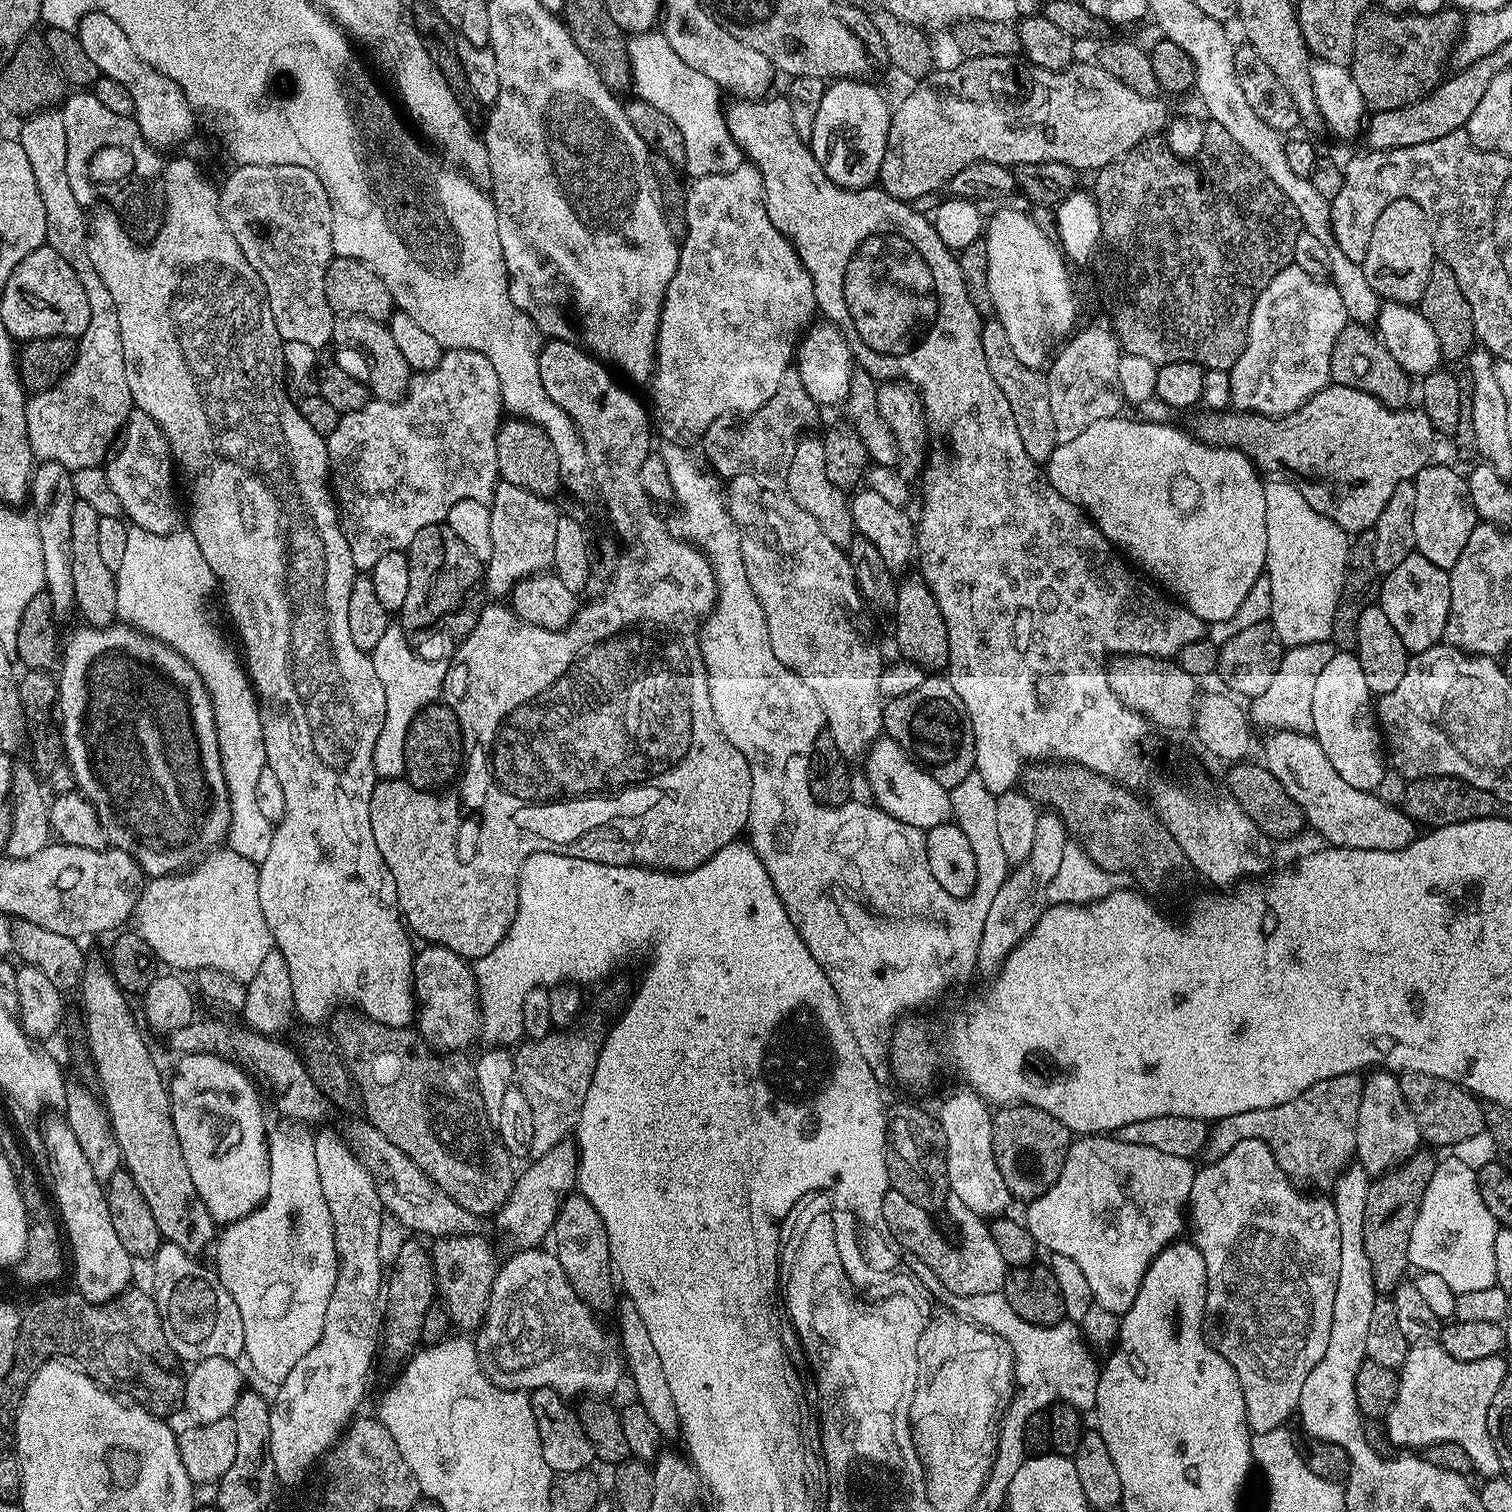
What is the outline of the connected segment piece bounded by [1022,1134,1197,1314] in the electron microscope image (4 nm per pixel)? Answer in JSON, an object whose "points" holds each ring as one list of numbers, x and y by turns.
{"points":[[1084,1134,1079,1138,1073,1139,1072,1145,1068,1147,1066,1162,1062,1166,1062,1174,1058,1174,1058,1182,1046,1190,1037,1200,1027,1201,1028,1208,1022,1215,1022,1223,1030,1230,1030,1234,1036,1239,1037,1245,1041,1249,1049,1248,1049,1253,1068,1255,1078,1264,1086,1276,1086,1281,1090,1284,1090,1290,1093,1291,1095,1303,1101,1308,1110,1310,1117,1314,1123,1314,1130,1310,1134,1298,1138,1294,1138,1286,1146,1274,1146,1270,1154,1262,1154,1258,1169,1244,1177,1239,1180,1231,1186,1228,1186,1209,1188,1208,1188,1199,1190,1190,1194,1186,1194,1178,1197,1169,1192,1168,1193,1161,1186,1156,1178,1154,1166,1154,1162,1150,1154,1150,1154,1146,1134,1146,1130,1142,1122,1142,1108,1134]]}

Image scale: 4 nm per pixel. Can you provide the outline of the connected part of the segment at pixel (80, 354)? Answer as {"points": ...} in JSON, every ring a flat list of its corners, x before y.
{"points":[[45,110,36,113,34,116,27,117,21,124,24,125,20,128,18,139,22,146,22,150,26,150,26,159,30,161,30,170,34,172,34,183,38,185,38,194,42,198,42,206,46,210,47,247,58,250,58,254,62,254,62,258,66,258,66,262,70,262,74,274,78,274,78,278,82,282,82,290,86,290,86,302,90,302,90,322,86,326,86,330,78,338,76,357,70,366,70,370,50,390,37,392,27,397,24,405,24,409,26,410,26,434,30,438,32,454,37,461,43,462,49,460,50,462,56,462,58,466,64,466,68,468,69,472,74,473,83,468,95,468,105,459,104,451,106,451,108,447,111,449,114,441,121,435,124,425,128,422,128,417,131,416,134,411,134,405,132,403,132,395,130,394,130,386,126,386,126,362,122,354,122,330,118,330,118,310,114,307,114,298,110,298,110,290,106,290,106,286,102,286,102,278,98,278,98,272,94,270,94,264,90,262,90,254,88,253,89,221,86,219,86,216,84,220,84,208,80,205,79,198,76,197,79,196,77,189,70,186,70,178,66,175,66,126,62,126,62,114,59,110]]}

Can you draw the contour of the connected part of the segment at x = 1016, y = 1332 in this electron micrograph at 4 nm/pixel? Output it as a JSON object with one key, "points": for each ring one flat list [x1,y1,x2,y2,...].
{"points":[[1003,1291,991,1292,990,1294,974,1294,973,1296,959,1296,958,1294,949,1292,947,1295,945,1295,942,1304,945,1309,956,1313,961,1317,971,1318,973,1321,975,1321,976,1324,988,1329,989,1332,1001,1333,1005,1339,1011,1341,1013,1362,1015,1364,1015,1392,1012,1396,1012,1402,1009,1405,1008,1410,1003,1418,1002,1431,999,1436,999,1447,996,1449,995,1457,992,1461,992,1467,988,1472,988,1479,985,1481,984,1488,981,1490,980,1496,976,1500,975,1507,981,1510,981,1508,990,1507,991,1504,1003,1505,1006,1500,1006,1493,1008,1487,1010,1486,1010,1482,1014,1478,1014,1473,1018,1471,1018,1466,1022,1466,1022,1462,1026,1458,1026,1453,1024,1450,1024,1427,1026,1426,1026,1422,1035,1412,1043,1412,1049,1406,1057,1402,1067,1402,1069,1404,1072,1404,1075,1406,1075,1408,1080,1409,1081,1413,1084,1414,1091,1413,1096,1407,1096,1393,1098,1392,1098,1360,1096,1364,1095,1358,1092,1357,1092,1355,1094,1355,1093,1349,1090,1347,1088,1341,1085,1340,1084,1334,1080,1330,1079,1323,1061,1322,1058,1324,1027,1324,1026,1318,1022,1318,1014,1314,1014,1306,1010,1306,1010,1302,1004,1297]]}

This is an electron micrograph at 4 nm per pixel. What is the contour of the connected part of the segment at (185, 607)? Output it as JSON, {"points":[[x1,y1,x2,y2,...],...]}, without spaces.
{"points":[[135,526,129,527,122,566,118,566,115,574,118,590,116,614,119,623,128,624,170,646,182,658,186,658,186,662,190,662,194,670,198,670,206,686,208,696,212,700,214,722,218,730,218,750,222,758,222,774,226,778,226,790,230,798,232,824,226,830,226,844,231,852,242,854,242,858,258,866,266,858,266,853,270,851,270,838,274,831,273,824,266,818,262,818,262,810,258,802,254,802,258,794,258,777,262,774,268,759,262,738,260,706,256,693,252,690,241,661,237,655,235,658,231,650,224,645,219,630,212,626,207,614,204,613,204,596,210,595,217,587,216,575,212,573,210,566,206,566,206,558,202,558,202,550,198,550,198,542,194,542,191,531,177,530,165,536,159,536]]}

